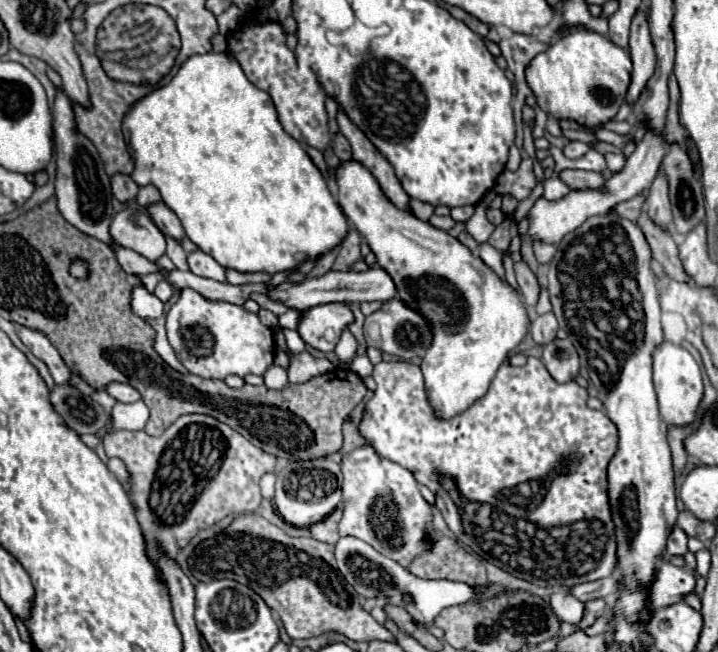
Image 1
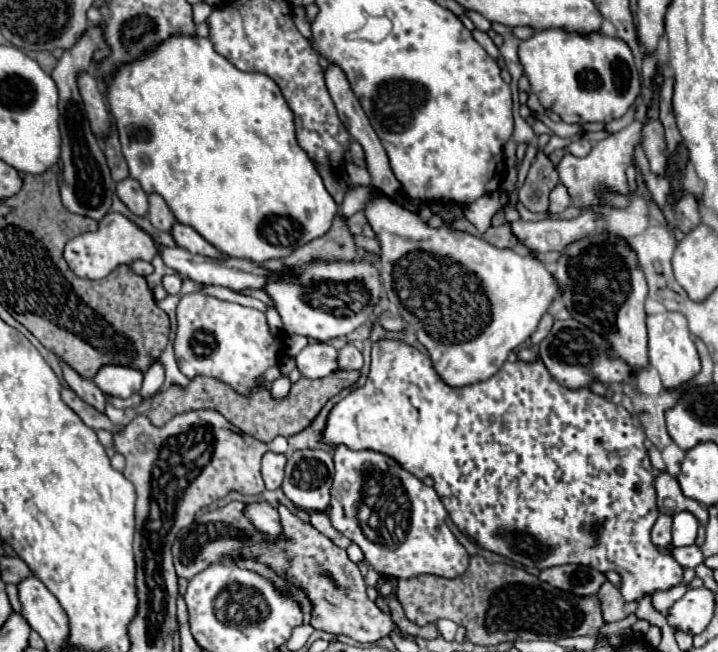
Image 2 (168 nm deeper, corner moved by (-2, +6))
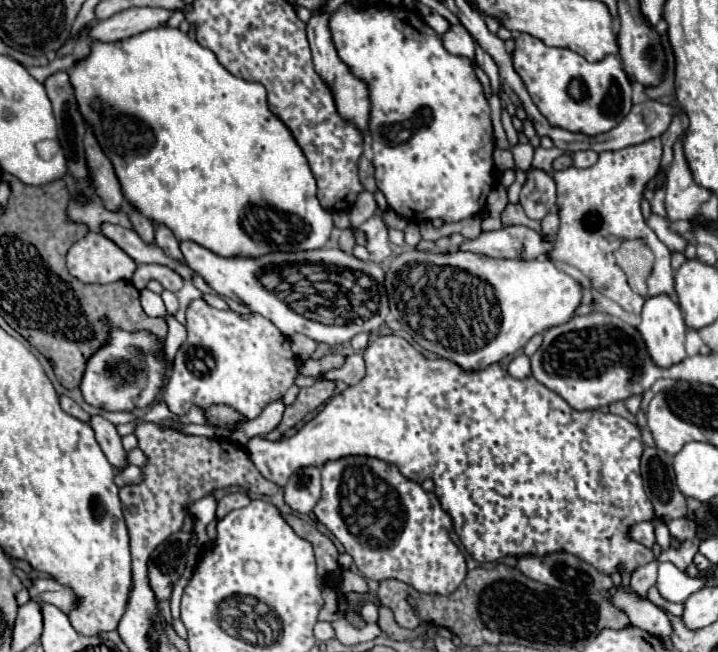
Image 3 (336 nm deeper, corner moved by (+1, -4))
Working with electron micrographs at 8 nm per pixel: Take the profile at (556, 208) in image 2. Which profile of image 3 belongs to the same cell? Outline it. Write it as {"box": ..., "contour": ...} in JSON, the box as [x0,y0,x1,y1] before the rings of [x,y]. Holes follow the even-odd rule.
{"box":[542,213,560,239],"contour":[[[548,213],[548,215],[542,219],[542,233],[544,233],[546,237],[554,239],[554,235],[556,235],[556,231],[558,231],[558,223],[560,223],[558,215],[556,215],[556,213]]]}

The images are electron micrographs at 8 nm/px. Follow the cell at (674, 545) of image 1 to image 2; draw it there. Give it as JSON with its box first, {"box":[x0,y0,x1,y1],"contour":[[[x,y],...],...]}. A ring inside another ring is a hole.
{"box":[651,513,673,547],"contour":[[[661,513],[653,525],[651,531],[651,541],[659,547],[667,547],[671,545],[671,525],[673,525],[673,517]]]}

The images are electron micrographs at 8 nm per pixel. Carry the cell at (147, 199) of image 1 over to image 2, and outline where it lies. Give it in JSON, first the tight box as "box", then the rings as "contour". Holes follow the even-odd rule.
{"box":[149,193,175,231],"contour":[[[149,193],[149,219],[151,223],[161,231],[171,231],[171,225],[175,223],[175,217],[171,209],[167,207],[165,199],[157,193]]]}

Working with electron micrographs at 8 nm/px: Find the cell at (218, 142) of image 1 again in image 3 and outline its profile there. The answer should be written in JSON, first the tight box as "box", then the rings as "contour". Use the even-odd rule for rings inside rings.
{"box":[68,27,334,255],"contour":[[[158,27],[148,29],[138,35],[132,35],[128,39],[120,39],[114,43],[102,43],[92,41],[90,53],[74,63],[74,67],[68,71],[70,87],[76,97],[78,111],[84,119],[84,123],[92,129],[98,145],[102,147],[104,155],[112,161],[116,177],[122,185],[124,199],[138,209],[144,217],[148,217],[156,225],[166,225],[178,241],[196,241],[210,251],[216,251],[218,255],[268,255],[272,251],[306,251],[306,249],[320,249],[330,239],[330,233],[334,229],[332,213],[322,209],[316,199],[316,181],[308,167],[308,161],[304,159],[304,153],[300,151],[298,143],[292,139],[292,133],[276,119],[266,103],[266,91],[260,83],[244,81],[240,77],[234,77],[228,73],[216,59],[216,55],[198,45],[198,41],[190,39],[186,33],[174,27]]]}

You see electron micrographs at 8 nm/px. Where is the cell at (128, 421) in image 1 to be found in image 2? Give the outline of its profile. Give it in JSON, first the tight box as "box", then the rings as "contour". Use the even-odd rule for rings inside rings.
{"box":[139,361,165,399],"contour":[[[155,361],[155,363],[149,367],[149,371],[147,371],[145,379],[143,379],[143,387],[141,387],[141,391],[139,391],[141,399],[149,399],[153,393],[157,393],[157,391],[161,389],[163,381],[165,381],[163,367],[161,367],[159,361]]]}

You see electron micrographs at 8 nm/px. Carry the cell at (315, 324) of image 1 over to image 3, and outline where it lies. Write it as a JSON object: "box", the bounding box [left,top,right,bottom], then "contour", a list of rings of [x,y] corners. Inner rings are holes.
{"box":[180,241,390,343],"contour":[[[182,241],[180,249],[186,265],[218,295],[244,303],[252,313],[272,321],[288,337],[302,333],[318,343],[348,343],[356,333],[376,331],[390,311],[384,269],[374,261],[360,261],[338,247],[268,253],[262,257],[220,257],[194,241]],[[344,269],[354,271],[352,283],[342,283]]]}

